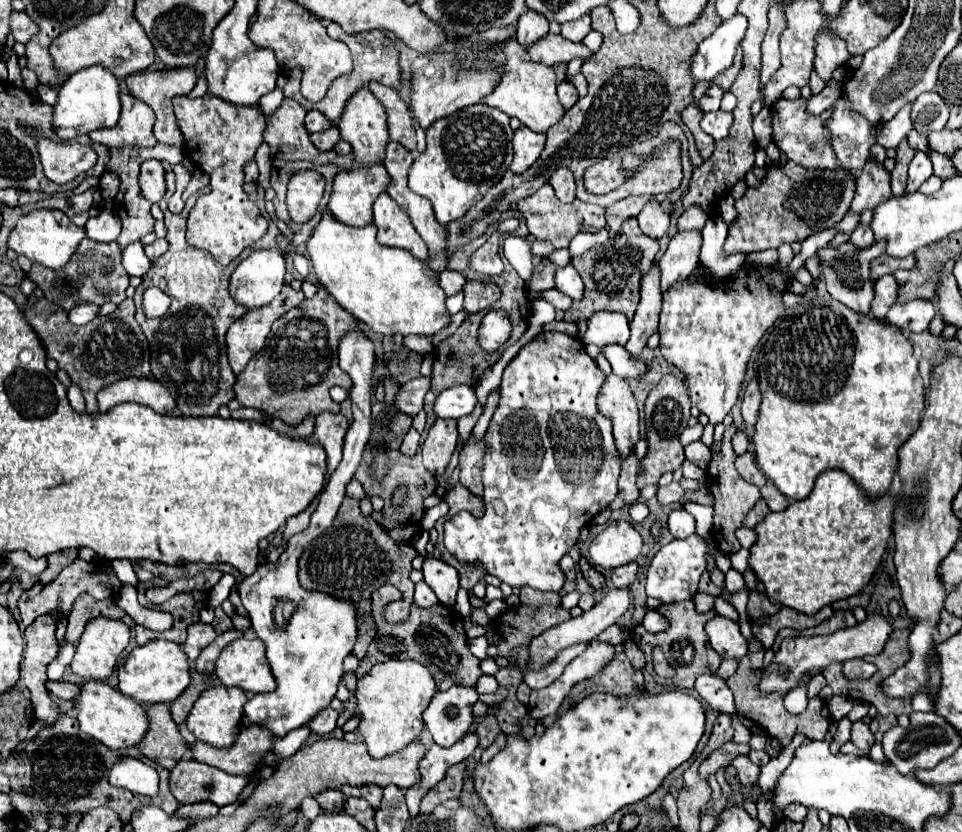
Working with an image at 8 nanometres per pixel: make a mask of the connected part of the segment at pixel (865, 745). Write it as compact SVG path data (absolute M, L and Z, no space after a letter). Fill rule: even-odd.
M859 720L859 722L855 722L853 728L851 728L851 742L853 742L859 750L863 750L863 752L867 754L869 748L873 746L873 742L875 742L875 736L873 736L873 732L869 730L869 726Z

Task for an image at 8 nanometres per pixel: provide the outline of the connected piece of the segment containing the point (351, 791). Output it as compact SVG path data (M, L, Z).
M363 784L363 786L343 786L341 792L345 796L359 796L359 798L365 798L373 808L377 808L381 804L381 796L383 796L383 788L377 786L377 784Z

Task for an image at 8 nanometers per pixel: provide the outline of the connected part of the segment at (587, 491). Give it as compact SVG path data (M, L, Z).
M541 332L541 336L537 336L537 340L531 340L515 358L513 362L509 362L509 366L503 372L503 382L501 382L501 400L499 406L491 418L491 424L487 428L485 440L487 440L487 456L485 456L485 464L483 464L483 486L485 486L485 516L481 520L469 516L469 512L459 512L455 516L451 516L445 522L445 546L449 552L457 554L455 558L459 562L473 562L485 568L487 574L497 576L501 582L507 582L509 586L531 586L535 590L541 592L549 592L555 590L559 592L565 584L565 576L559 570L559 560L569 552L571 546L577 544L579 540L579 532L583 526L587 526L603 508L607 508L613 498L617 496L617 478L619 478L619 460L617 460L617 448L615 448L615 440L611 434L611 424L607 416L601 416L601 412L597 412L597 392L601 390L601 384L605 382L605 374L597 368L595 360L591 360L591 356L585 352L585 346L581 340L563 334L563 332Z

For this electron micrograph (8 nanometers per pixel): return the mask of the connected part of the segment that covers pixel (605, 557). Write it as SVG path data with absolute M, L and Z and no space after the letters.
M625 520L609 522L607 528L589 542L589 560L605 570L633 562L641 552L639 532Z

